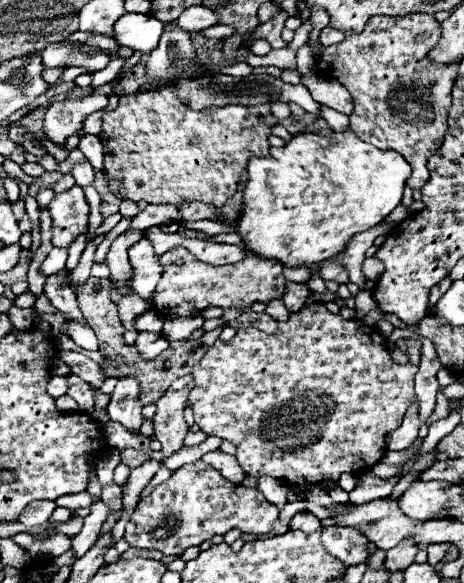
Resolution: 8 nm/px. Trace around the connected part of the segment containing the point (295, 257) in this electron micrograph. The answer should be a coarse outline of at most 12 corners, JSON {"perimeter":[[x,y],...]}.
{"perimeter":[[351,129],[251,159],[237,233],[331,259],[401,203],[409,163]]}

